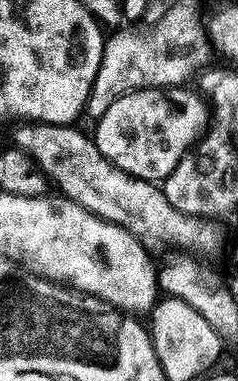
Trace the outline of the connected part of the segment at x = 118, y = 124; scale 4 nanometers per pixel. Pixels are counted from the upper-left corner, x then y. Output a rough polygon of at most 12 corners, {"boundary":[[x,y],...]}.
{"boundary":[[183,86],[114,100],[94,125],[111,165],[162,182],[208,131]]}

